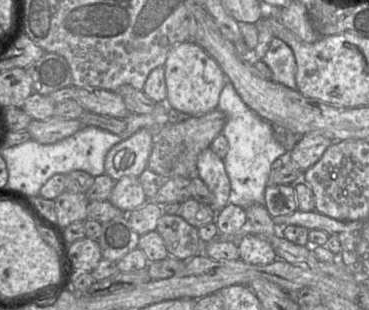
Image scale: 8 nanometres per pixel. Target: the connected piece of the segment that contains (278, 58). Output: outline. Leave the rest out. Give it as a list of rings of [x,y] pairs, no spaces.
[[[274,37],[261,61],[271,69],[272,80],[291,89],[297,89],[295,56],[284,41]]]

